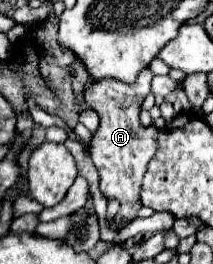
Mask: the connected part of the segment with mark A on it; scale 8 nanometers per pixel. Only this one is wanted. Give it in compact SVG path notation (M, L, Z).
M143 69L143 73L139 73L135 85L123 85L119 81L97 81L97 83L91 83L83 93L85 103L101 119L101 125L93 133L87 149L99 171L101 193L107 199L117 199L121 205L119 213L113 219L115 225L121 225L125 219L135 219L137 211L141 209L141 199L139 199L141 181L143 181L147 163L153 159L153 155L157 151L159 129L155 125L143 127L141 119L139 119L141 103L143 103L145 95L151 91L151 77L153 77L153 73L149 69Z

